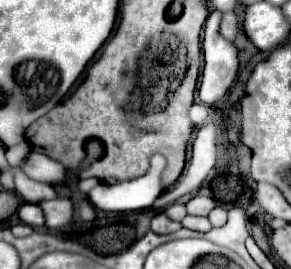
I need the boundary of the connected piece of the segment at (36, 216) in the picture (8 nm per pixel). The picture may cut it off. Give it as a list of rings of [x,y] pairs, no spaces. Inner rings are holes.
[[[22,204],[20,210],[18,210],[18,216],[20,216],[20,220],[22,220],[24,224],[34,226],[34,228],[44,226],[44,222],[46,222],[46,220],[44,220],[44,212],[40,210],[38,204]]]

